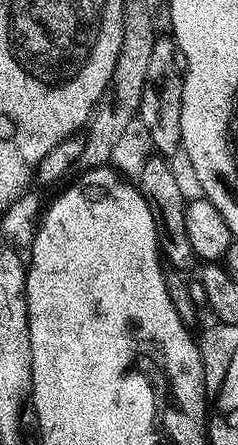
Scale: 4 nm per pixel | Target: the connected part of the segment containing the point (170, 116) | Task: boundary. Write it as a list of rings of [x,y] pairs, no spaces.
[[[158,38],[151,50],[151,63],[147,66],[147,82],[143,86],[139,113],[140,127],[150,136],[156,155],[173,158],[176,152],[178,155],[182,151],[184,85],[185,78],[176,43],[169,38]]]

